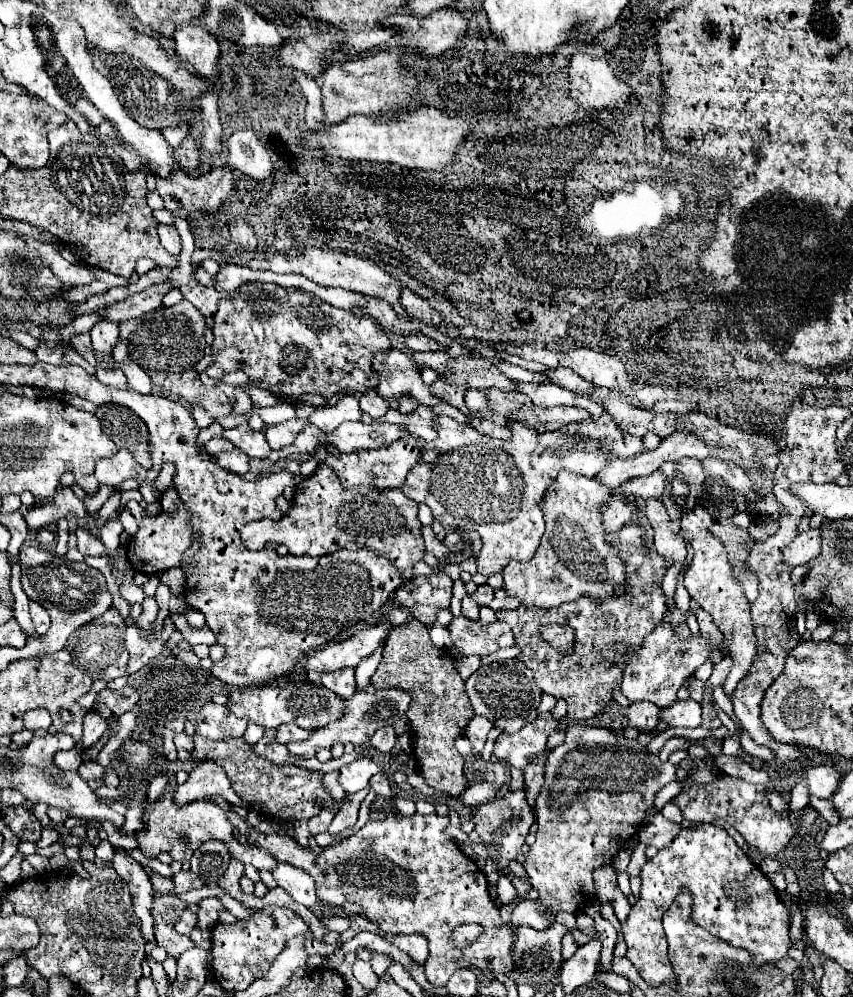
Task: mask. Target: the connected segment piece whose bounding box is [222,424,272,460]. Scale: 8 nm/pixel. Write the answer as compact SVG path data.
M240 424L240 426L232 428L232 430L224 430L222 436L224 436L226 440L230 440L234 446L238 446L242 452L246 452L250 458L260 458L260 460L264 460L264 458L268 458L270 452L272 452L272 448L268 446L264 434L262 434L262 432L256 432L256 430L252 430L252 428L248 428L246 424Z

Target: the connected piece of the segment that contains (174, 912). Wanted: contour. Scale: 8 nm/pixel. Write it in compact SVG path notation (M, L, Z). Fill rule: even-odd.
M154 896L154 936L156 944L164 946L168 956L178 958L182 952L190 950L194 942L190 936L182 936L174 930L174 920L184 912L186 904L176 896Z

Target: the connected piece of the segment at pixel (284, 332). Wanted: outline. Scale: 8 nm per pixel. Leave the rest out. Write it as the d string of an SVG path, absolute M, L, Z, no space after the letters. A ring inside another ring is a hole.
M264 282L242 284L238 296L222 300L218 304L218 312L214 314L212 332L212 356L224 372L242 370L248 374L248 384L252 388L268 390L282 400L298 398L304 394L316 394L328 400L340 390L348 388L366 394L378 386L378 374L372 370L372 360L376 352L390 350L388 334L372 316L358 318L348 310L334 308L308 292Z

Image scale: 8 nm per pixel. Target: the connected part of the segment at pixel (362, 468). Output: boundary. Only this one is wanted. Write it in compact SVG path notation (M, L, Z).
M404 436L402 442L394 442L394 446L386 446L386 450L362 450L358 454L340 454L338 458L334 456L326 456L326 464L330 464L338 478L342 480L344 488L354 488L360 484L370 484L374 488L402 488L406 482L406 474L410 468L414 468L418 464L420 458L420 448L416 444L416 440L412 436Z

